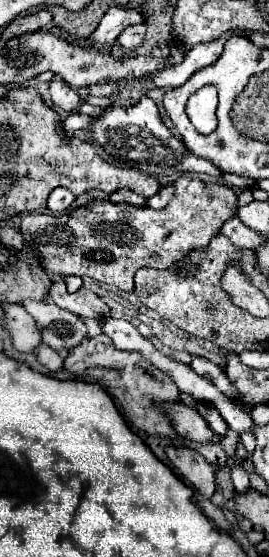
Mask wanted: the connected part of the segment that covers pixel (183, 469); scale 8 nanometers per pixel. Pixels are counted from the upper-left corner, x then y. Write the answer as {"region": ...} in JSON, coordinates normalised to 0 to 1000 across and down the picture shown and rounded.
{"region":[[[621,799],[613,813],[658,849],[695,860],[755,892],[784,892],[799,882],[799,846],[762,820],[710,803]]]}

